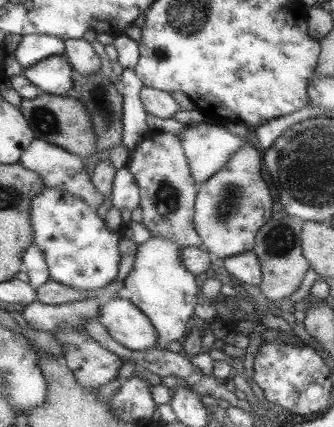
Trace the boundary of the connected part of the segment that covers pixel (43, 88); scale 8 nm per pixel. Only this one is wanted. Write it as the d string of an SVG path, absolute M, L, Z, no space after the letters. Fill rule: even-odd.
M65 55L46 57L23 70L23 75L41 92L51 95L70 95L76 78L74 69Z

